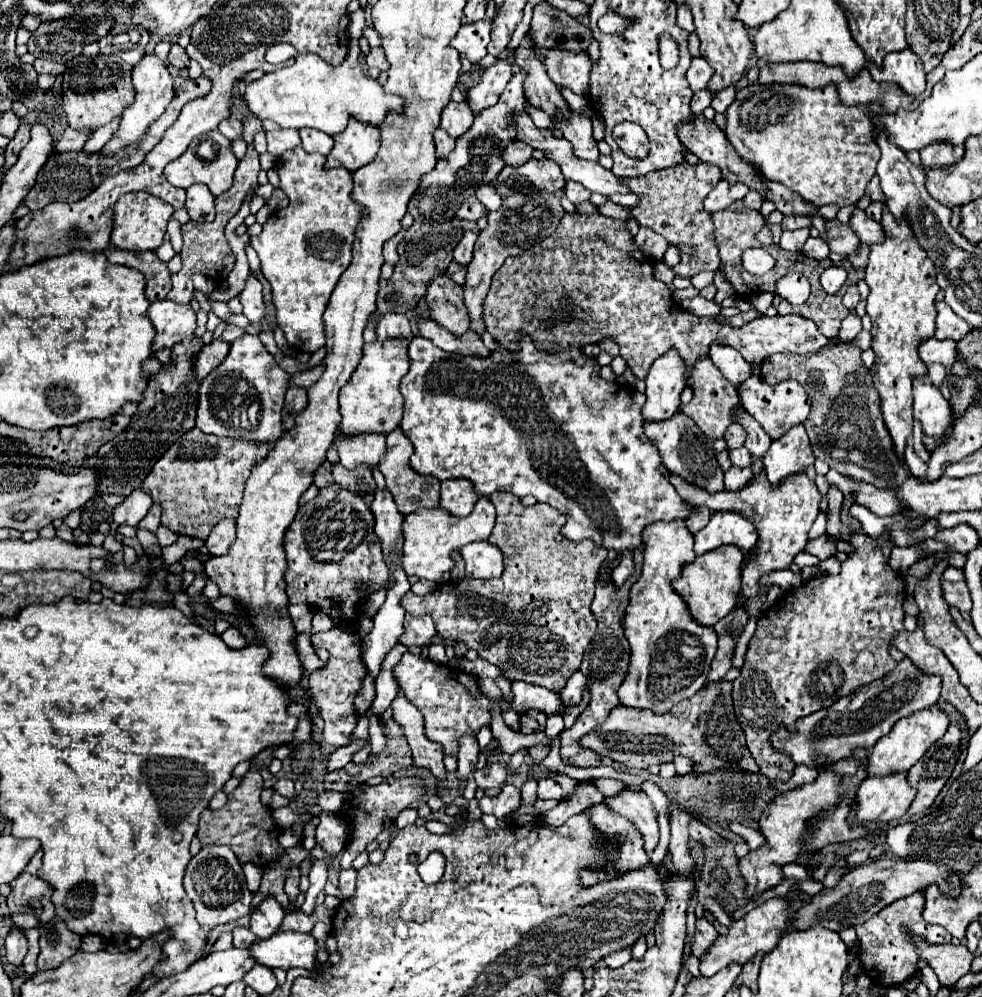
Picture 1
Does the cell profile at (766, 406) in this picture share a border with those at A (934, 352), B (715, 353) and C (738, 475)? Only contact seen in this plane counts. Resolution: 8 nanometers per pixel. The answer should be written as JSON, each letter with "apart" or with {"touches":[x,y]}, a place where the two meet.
{"A":"apart","B":{"touches":[744,380]},"C":"apart"}

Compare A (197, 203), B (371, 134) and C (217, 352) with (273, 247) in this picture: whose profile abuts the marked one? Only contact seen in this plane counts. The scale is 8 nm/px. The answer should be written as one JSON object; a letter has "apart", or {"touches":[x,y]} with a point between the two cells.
{"A":"apart","B":{"touches":[336,167]},"C":"apart"}

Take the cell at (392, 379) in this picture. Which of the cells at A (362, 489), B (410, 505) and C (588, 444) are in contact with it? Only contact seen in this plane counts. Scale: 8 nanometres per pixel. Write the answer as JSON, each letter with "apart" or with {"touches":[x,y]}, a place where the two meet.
{"A":"apart","B":{"touches":[392,429]},"C":{"touches":[400,383]}}

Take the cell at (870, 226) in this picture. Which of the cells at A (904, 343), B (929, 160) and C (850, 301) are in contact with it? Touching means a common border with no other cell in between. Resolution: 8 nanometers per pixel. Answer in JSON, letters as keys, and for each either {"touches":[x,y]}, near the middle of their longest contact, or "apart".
{"A":{"touches":[885,235]},"B":"apart","C":"apart"}

